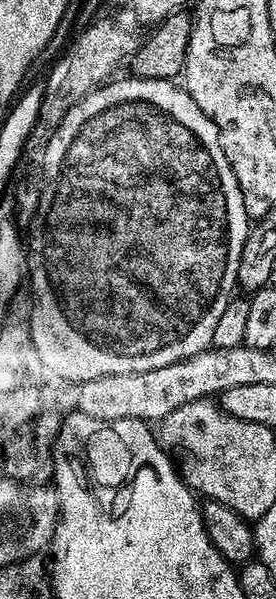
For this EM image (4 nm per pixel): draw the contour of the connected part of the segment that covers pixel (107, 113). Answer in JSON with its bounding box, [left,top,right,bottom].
[25,75,249,383]

